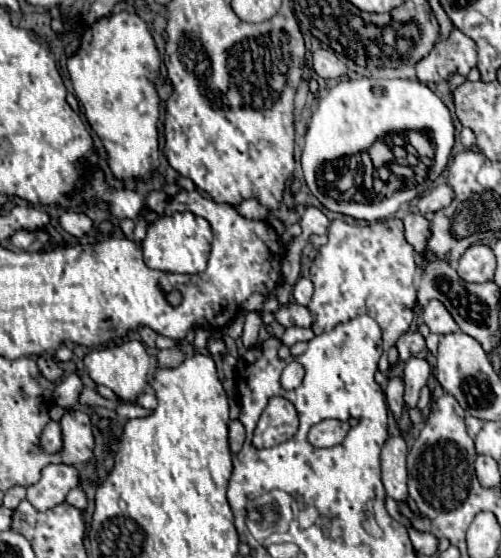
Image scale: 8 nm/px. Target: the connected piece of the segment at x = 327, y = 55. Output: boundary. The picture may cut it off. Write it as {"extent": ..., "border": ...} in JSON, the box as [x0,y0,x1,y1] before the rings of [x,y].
{"extent":[313,49,347,79],"border":[[[331,49],[313,51],[313,71],[323,79],[337,79],[347,73],[347,67],[337,59]]]}

